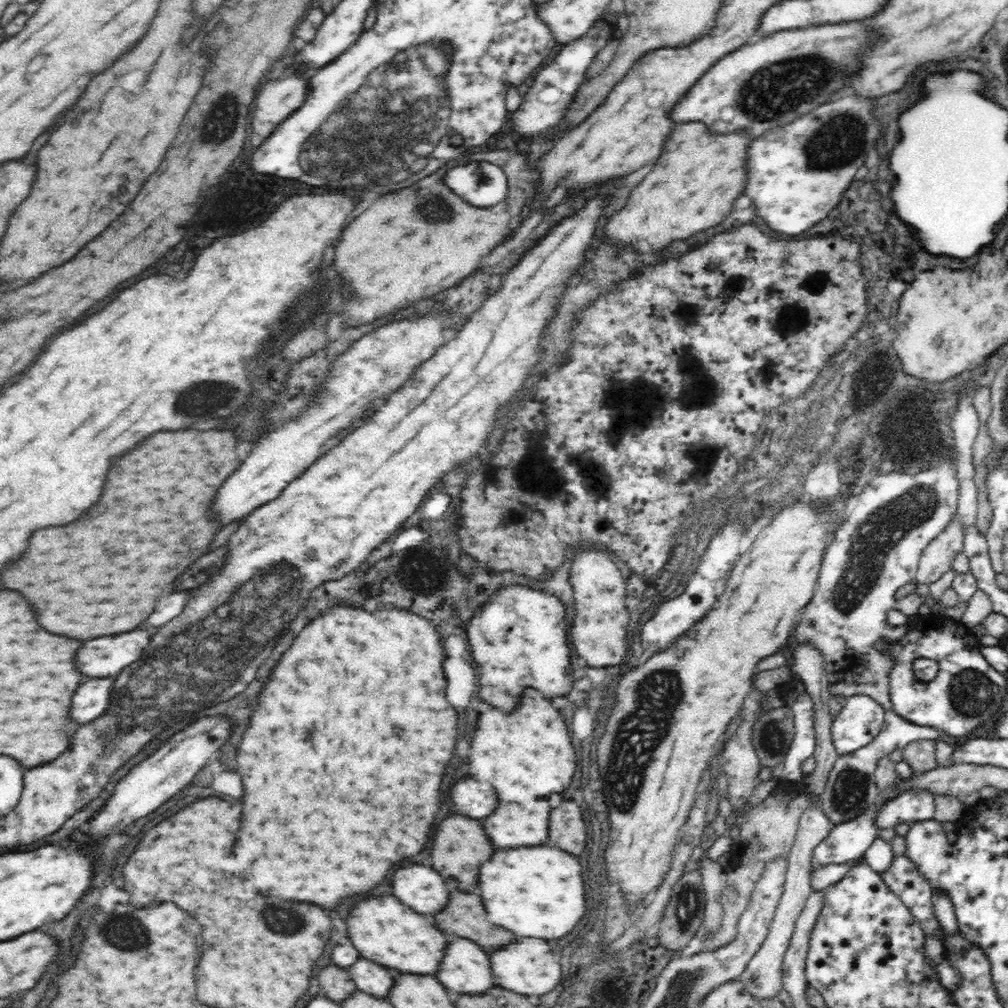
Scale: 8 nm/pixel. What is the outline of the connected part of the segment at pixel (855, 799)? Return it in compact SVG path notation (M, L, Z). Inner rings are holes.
M894 710L886 711L880 732L876 735L876 738L873 738L873 742L852 754L839 756L836 763L833 764L833 769L821 796L821 809L834 825L851 821L852 818L860 816L872 802L880 797L874 777L877 763L882 758L890 756L894 750L903 750L912 742L932 740L936 743L941 740L940 736L938 729L929 726L918 726L916 723L902 718Z

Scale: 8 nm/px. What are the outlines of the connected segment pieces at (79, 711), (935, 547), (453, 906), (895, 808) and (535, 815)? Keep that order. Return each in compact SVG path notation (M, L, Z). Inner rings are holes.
M114 677L92 678L76 690L76 718L80 722L96 721L102 716L110 704L110 692L112 692Z
M952 522L922 551L915 582L930 584L954 568L954 558L963 551L964 530L960 522Z
M454 890L448 910L444 910L444 914L434 914L434 918L440 922L440 930L446 934L470 938L482 948L494 950L496 946L514 942L514 934L508 934L508 930L488 920L480 896L466 894L462 890Z
M913 789L895 797L881 808L877 816L878 828L892 828L896 824L930 820L935 813L936 794L929 790Z
M536 800L528 808L514 802L500 802L500 810L492 818L484 820L488 826L488 838L498 848L538 846L548 840L548 816L550 804Z

